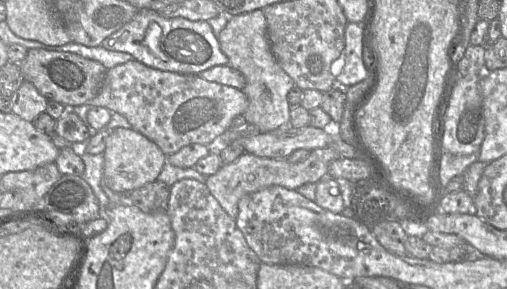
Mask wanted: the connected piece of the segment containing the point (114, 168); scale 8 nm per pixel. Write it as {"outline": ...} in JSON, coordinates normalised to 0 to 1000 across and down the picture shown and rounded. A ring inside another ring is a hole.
{"outline":[[[227,443],[209,481],[205,540],[205,633],[231,668],[256,668],[310,623],[327,540],[296,481],[260,443]]]}

